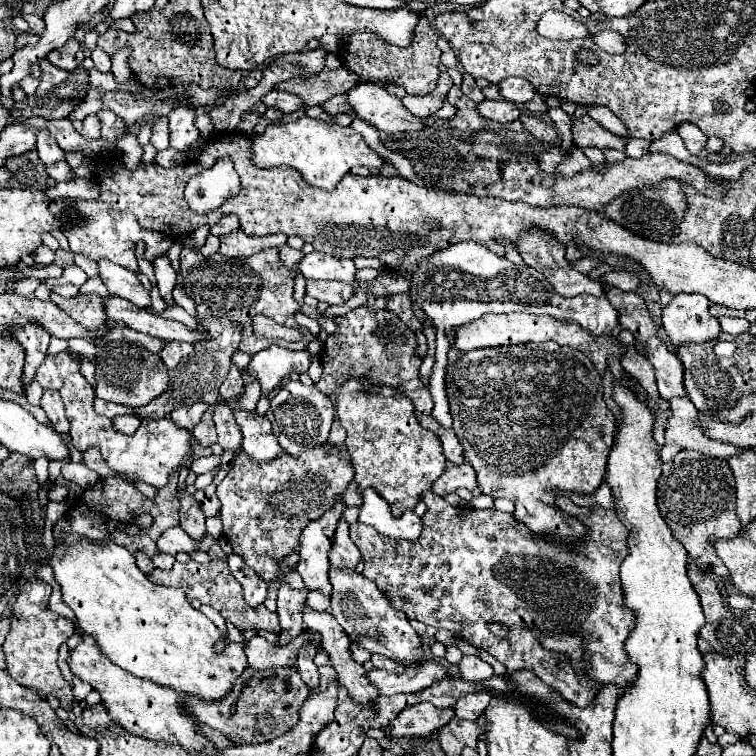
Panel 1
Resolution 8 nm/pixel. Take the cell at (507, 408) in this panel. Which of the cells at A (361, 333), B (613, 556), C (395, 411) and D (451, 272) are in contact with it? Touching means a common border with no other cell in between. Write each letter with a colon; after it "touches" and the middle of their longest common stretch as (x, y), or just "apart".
A: touches (460, 443)
B: touches (552, 537)
C: apart
D: touches (447, 396)

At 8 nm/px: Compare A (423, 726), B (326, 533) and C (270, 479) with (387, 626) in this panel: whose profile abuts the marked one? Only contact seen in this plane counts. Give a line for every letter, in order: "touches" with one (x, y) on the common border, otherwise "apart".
A: apart
B: touches (329, 581)
C: apart

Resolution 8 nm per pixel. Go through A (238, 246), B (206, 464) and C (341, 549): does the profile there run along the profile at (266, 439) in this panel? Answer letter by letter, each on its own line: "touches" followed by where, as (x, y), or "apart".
A: apart
B: apart
C: apart

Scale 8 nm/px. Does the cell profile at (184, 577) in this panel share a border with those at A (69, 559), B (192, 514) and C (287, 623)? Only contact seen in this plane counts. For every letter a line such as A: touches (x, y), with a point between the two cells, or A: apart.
A: touches (169, 586)
B: apart
C: touches (278, 622)

